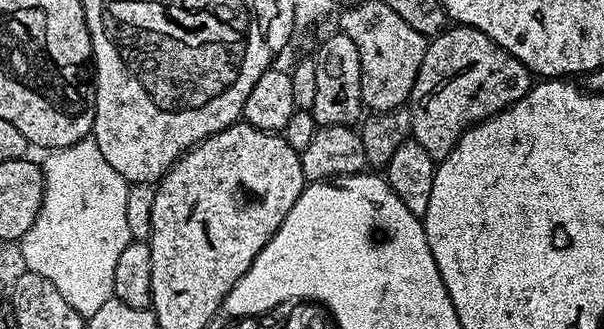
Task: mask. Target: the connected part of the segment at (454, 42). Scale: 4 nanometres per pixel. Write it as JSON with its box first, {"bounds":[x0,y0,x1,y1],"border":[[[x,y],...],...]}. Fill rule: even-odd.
{"bounds":[410,25,534,163],"border":[[[469,25],[445,28],[429,40],[426,55],[422,55],[422,67],[418,67],[418,79],[414,79],[410,98],[411,140],[426,147],[426,155],[430,155],[433,161],[439,163],[446,155],[450,155],[460,136],[469,127],[518,103],[518,99],[522,99],[530,92],[533,84],[534,77],[528,68],[518,59],[514,59],[510,51],[498,47],[498,43],[494,43],[494,39],[490,39],[482,31],[472,29]]]}

